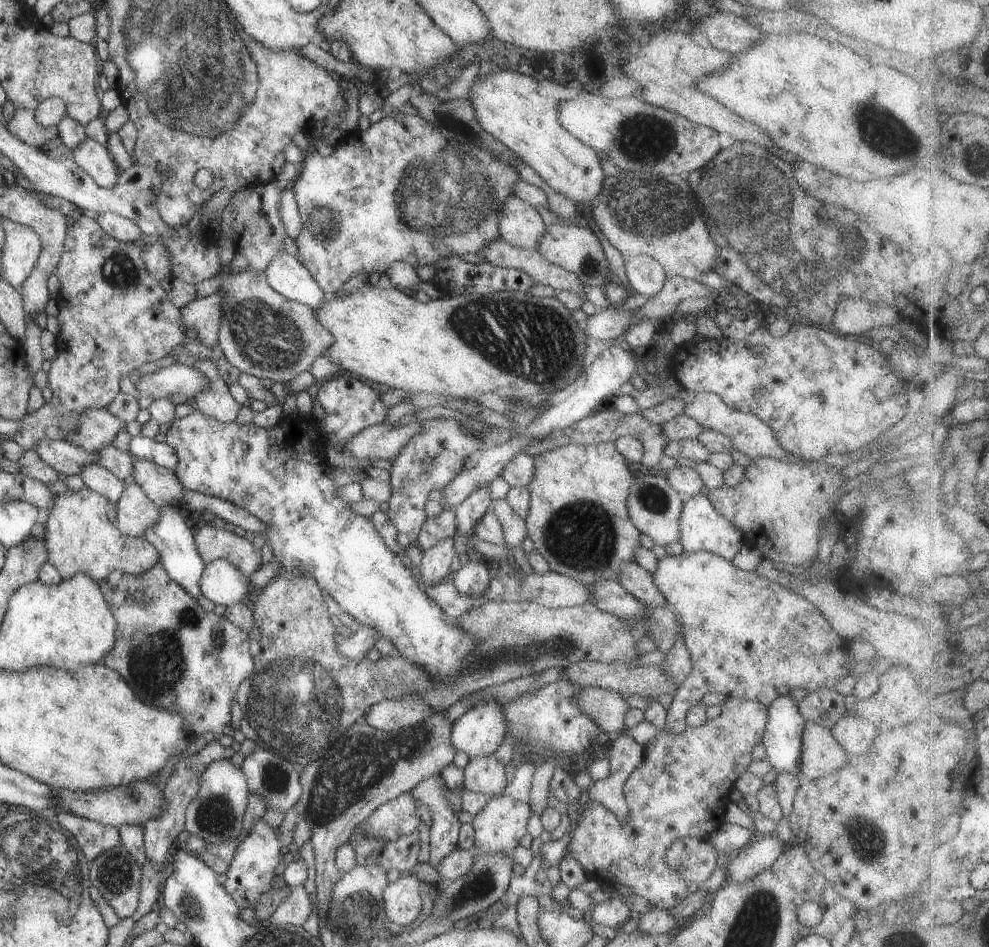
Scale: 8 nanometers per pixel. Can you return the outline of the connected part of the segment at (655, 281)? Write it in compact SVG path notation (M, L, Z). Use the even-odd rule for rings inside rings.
M646 255L630 257L625 263L629 288L637 294L652 296L665 284L665 272L653 258Z

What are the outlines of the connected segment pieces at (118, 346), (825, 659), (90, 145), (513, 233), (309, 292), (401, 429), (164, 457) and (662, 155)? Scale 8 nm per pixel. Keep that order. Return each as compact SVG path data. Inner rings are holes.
M74 215L74 221L66 226L66 236L64 239L63 253L60 260L54 269L54 275L59 281L59 292L56 296L57 303L57 323L59 324L59 332L55 336L56 356L51 362L51 367L47 372L48 387L52 392L52 396L49 402L42 404L41 408L26 414L23 417L20 424L20 430L18 429L15 434L11 435L13 442L16 442L23 450L33 449L36 446L36 442L41 439L51 439L59 441L64 440L64 436L67 435L76 427L77 417L83 414L85 410L105 409L114 399L119 390L119 379L123 376L127 376L129 372L137 369L141 364L146 362L154 362L166 356L179 344L185 344L186 341L186 329L181 326L181 310L173 306L173 302L169 300L169 296L163 292L159 281L154 280L153 276L145 269L145 264L141 260L141 245L136 243L123 243L113 240L111 236L108 236L95 220L91 218L82 217L80 215Z
M709 552L665 556L658 560L652 578L666 603L673 605L673 610L681 618L683 643L691 662L691 672L677 688L666 711L663 732L681 734L686 728L684 719L688 708L696 706L705 693L751 700L766 708L777 696L788 694L793 688L809 693L818 689L834 689L839 678L850 677L845 651L847 642L831 629L829 622L811 602L789 588L770 582L754 571L744 572L735 568L729 561Z
M87 138L75 146L69 157L101 188L111 188L117 182L119 168L101 144Z
M513 195L505 200L497 214L497 232L509 246L537 250L541 234L545 232L539 212Z
M275 254L263 272L268 286L284 298L303 303L313 311L327 302L327 296L298 260L286 254Z
M414 420L407 425L391 426L391 424L377 424L363 428L361 432L353 434L345 444L343 451L357 460L390 460L397 457L399 450L407 444L407 440L417 435L423 421Z
M136 435L130 440L127 452L135 458L148 460L157 466L165 467L174 474L178 458L167 443L158 443L156 440Z
M574 89L573 95L570 99L561 101L559 104L559 108L557 110L557 120L559 120L559 124L561 124L562 128L565 128L566 132L569 132L571 136L577 138L577 140L579 140L582 144L585 144L585 146L593 148L593 150L597 153L605 152L607 159L611 160L613 166L617 166L617 168L621 171L641 172L649 175L679 175L686 177L688 174L691 174L691 172L695 172L697 168L705 166L705 164L707 164L709 160L712 160L713 156L721 150L717 132L701 125L693 124L693 122L686 120L683 116L679 116L679 114L676 114L675 112L652 106L651 104L637 100L637 98L633 98L633 96L623 96L611 99L606 97L604 94L592 91L588 94L583 94L583 96L575 96L575 91L576 90Z

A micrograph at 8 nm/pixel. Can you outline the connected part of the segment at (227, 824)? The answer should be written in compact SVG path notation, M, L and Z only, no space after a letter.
M229 759L213 760L205 768L195 797L184 812L184 829L204 842L226 841L239 833L240 820L246 810L248 792L241 768L235 768Z

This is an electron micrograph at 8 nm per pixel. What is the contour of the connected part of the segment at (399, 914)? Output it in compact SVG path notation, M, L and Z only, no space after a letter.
M410 872L407 877L398 877L382 891L382 904L387 919L393 925L407 926L419 914L421 898L420 881Z

